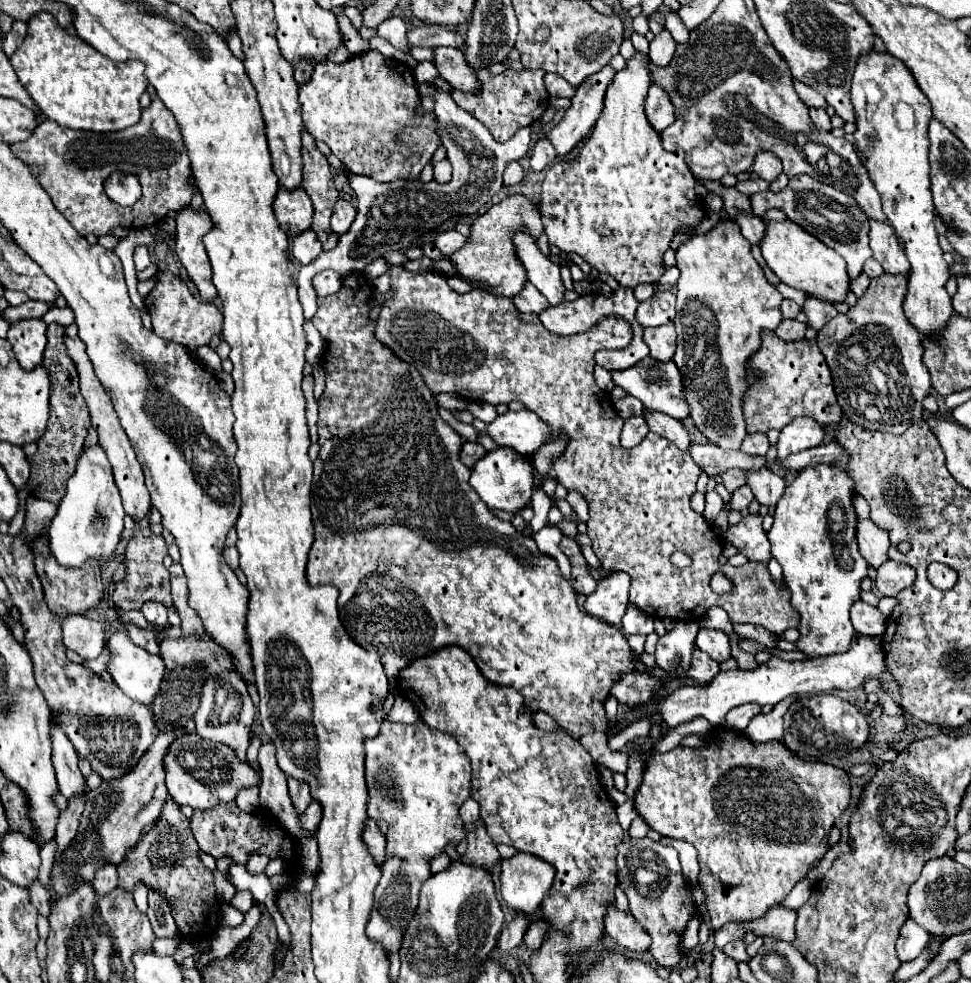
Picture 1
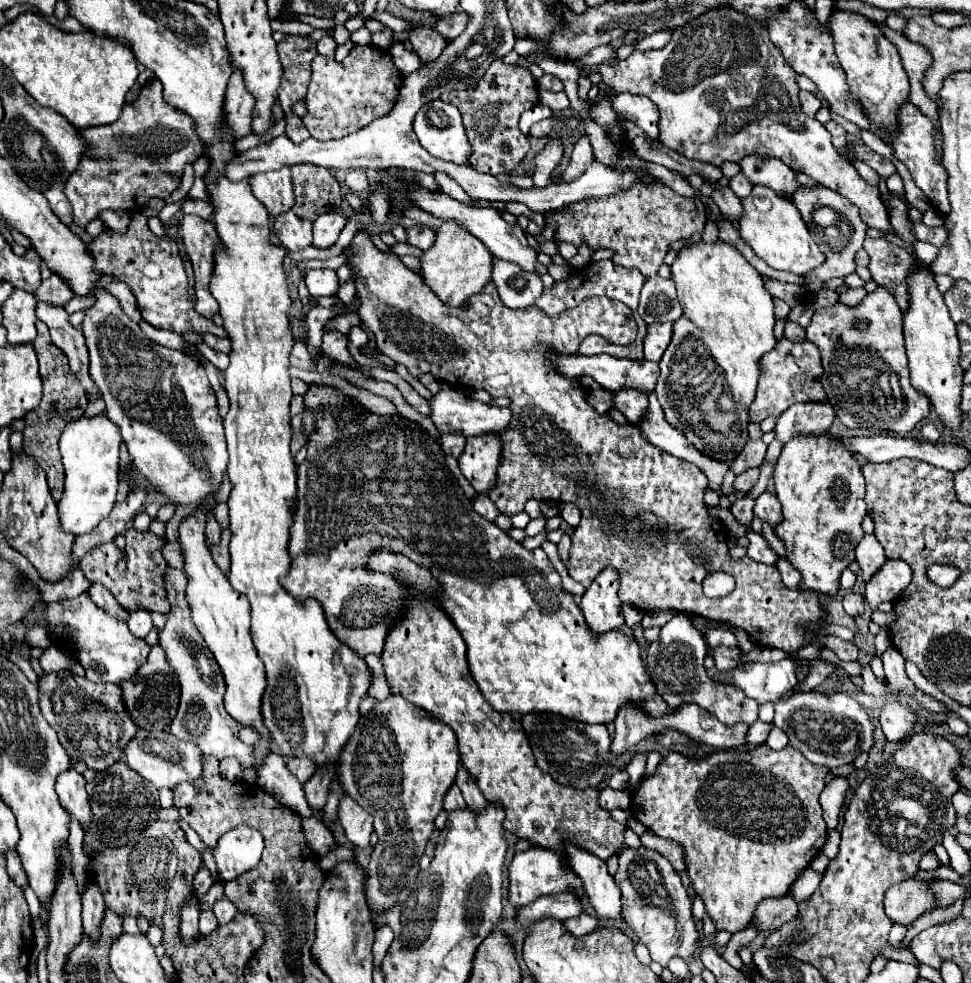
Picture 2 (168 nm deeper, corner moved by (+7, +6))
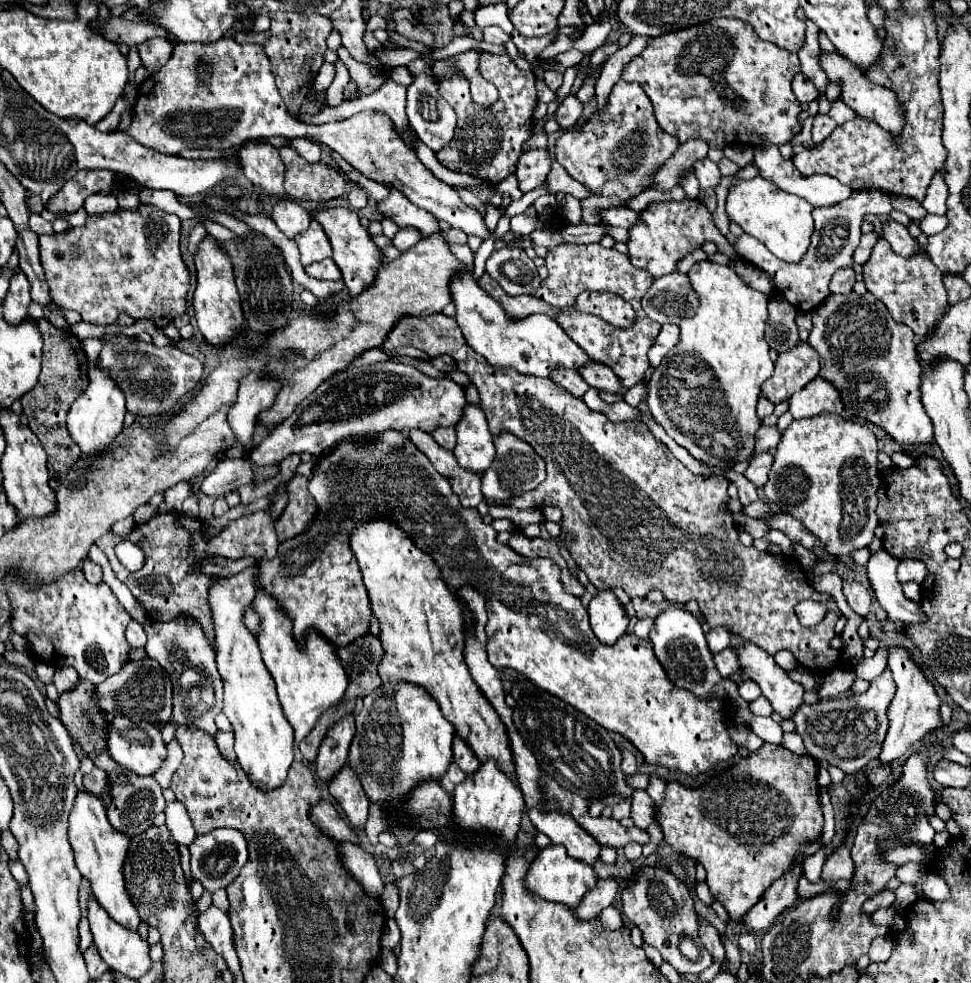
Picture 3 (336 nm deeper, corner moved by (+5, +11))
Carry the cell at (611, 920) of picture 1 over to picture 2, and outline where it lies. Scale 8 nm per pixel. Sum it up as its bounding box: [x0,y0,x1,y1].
[565,843,623,921]

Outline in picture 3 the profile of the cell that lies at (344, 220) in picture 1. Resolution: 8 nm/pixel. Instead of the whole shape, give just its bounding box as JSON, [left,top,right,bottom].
[293,220,331,266]

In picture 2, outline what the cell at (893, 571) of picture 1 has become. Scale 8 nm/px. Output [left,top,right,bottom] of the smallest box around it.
[865,559,911,609]

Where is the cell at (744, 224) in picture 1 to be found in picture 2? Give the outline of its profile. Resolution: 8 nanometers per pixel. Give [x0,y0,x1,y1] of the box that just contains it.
[711,189,743,221]

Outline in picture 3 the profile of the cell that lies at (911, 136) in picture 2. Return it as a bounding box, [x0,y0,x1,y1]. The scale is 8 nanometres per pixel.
[821,52,905,134]

